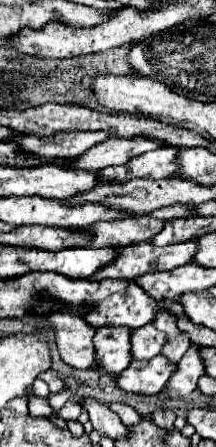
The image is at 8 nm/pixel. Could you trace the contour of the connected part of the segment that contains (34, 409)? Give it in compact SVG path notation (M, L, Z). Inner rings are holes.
M29 389L28 396L28 409L30 416L37 417L46 417L49 420L53 421L55 425L62 429L67 429L67 422L59 417L57 413L53 413L53 409L49 405L47 399L43 399L34 395L31 389Z

